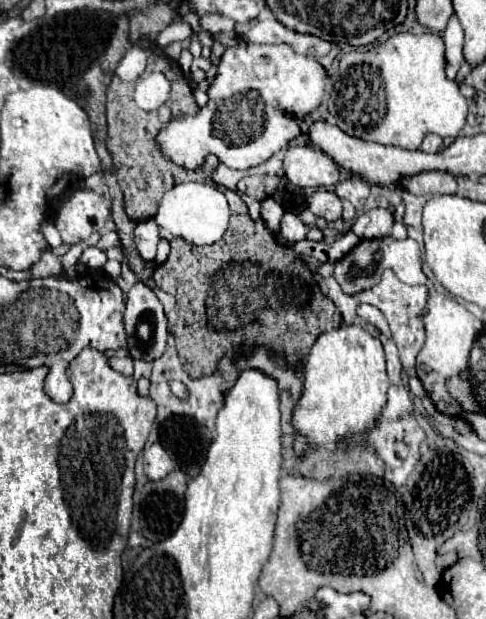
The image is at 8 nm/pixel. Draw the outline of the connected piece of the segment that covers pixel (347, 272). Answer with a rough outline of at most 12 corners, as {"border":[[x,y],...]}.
{"border":[[363,239],[335,263],[343,293],[379,283],[391,269],[407,285],[429,285],[413,239]]}

